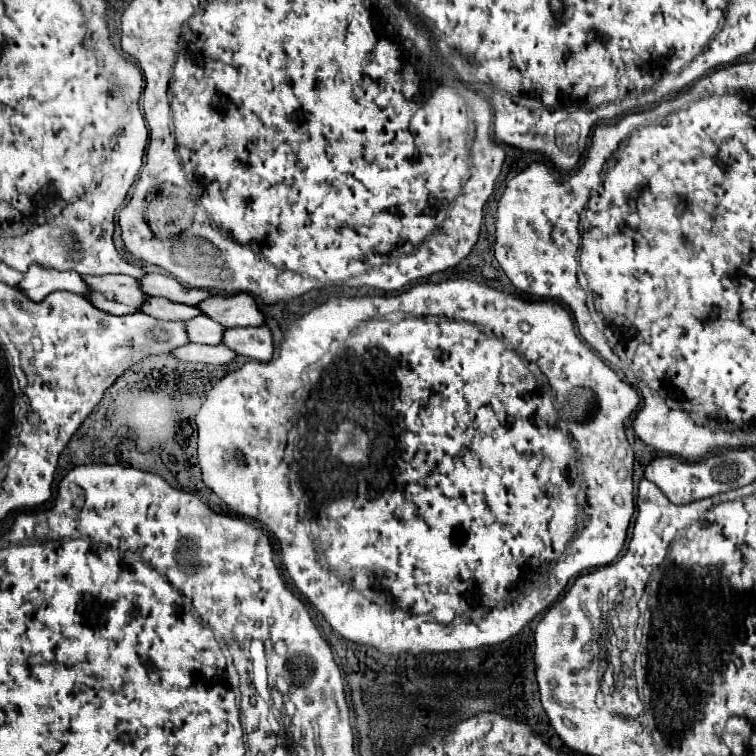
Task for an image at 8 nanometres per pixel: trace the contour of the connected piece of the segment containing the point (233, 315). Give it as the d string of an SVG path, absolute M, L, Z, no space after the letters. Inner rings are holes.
M240 292L236 296L212 296L210 300L200 302L198 308L208 318L224 324L224 328L264 324L264 314L260 312L256 300L246 292Z

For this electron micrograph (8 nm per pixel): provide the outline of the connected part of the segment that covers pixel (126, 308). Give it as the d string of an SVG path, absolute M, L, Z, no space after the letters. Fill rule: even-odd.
M108 274L108 276L84 276L92 288L90 302L110 314L132 314L140 312L142 304L148 300L140 282L132 276Z

